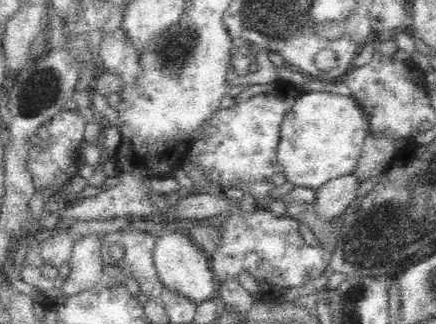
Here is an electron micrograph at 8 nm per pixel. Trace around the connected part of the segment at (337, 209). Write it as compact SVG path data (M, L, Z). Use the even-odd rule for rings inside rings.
M343 175L339 179L331 179L317 189L317 199L313 203L313 213L319 219L333 221L345 213L345 209L357 199L357 189L361 181L355 175Z

